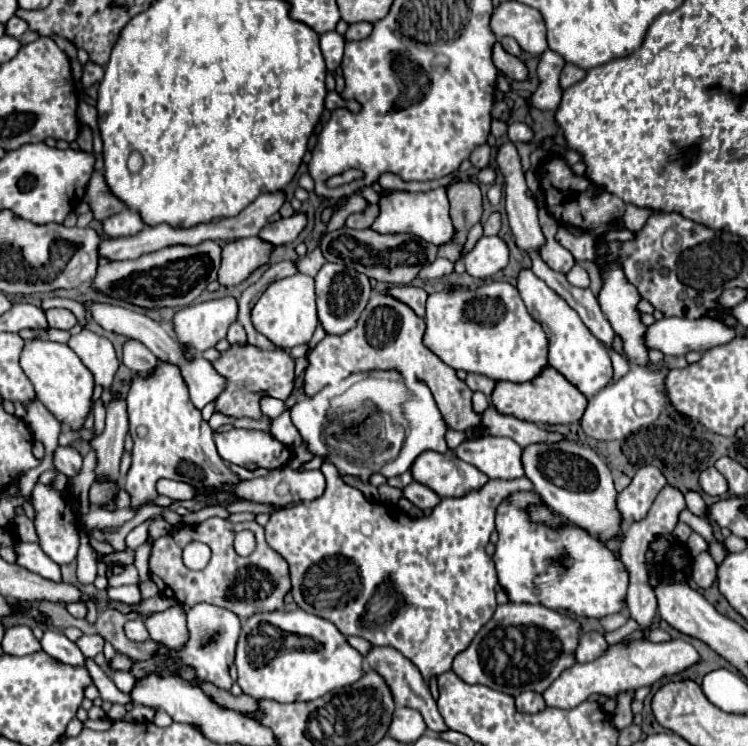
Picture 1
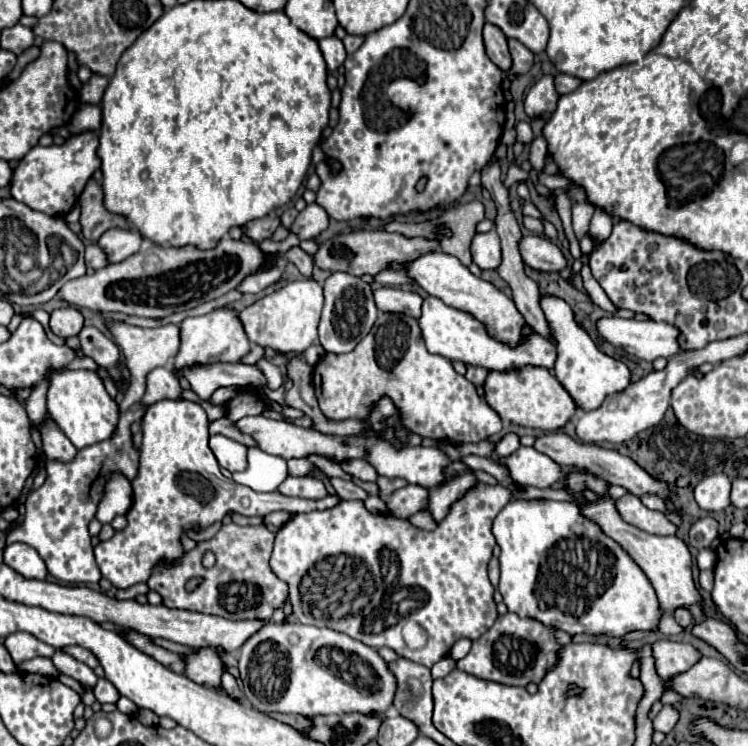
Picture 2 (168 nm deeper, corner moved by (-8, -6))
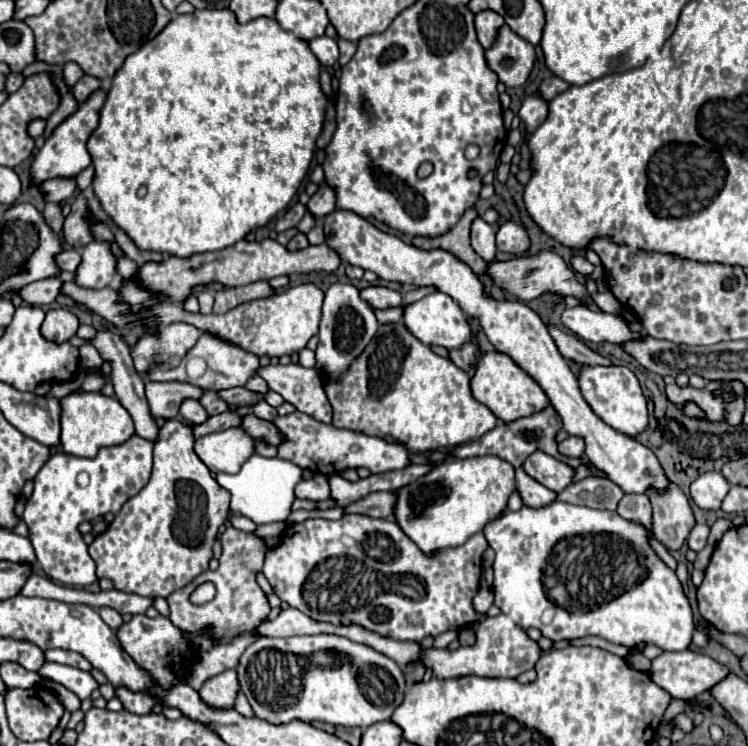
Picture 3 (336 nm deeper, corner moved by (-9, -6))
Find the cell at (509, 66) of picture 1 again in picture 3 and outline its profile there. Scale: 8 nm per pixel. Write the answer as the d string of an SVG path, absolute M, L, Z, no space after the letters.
M477 12L475 14L475 30L477 30L477 38L481 42L483 48L489 48L495 40L497 30L503 26L501 16L497 16L497 12Z

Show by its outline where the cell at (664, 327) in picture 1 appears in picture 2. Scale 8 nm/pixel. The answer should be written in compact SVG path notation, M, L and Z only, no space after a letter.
M620 316L598 320L598 332L616 348L626 350L628 354L642 360L672 358L682 348L676 344L676 328L672 324L660 324L654 320L624 320Z

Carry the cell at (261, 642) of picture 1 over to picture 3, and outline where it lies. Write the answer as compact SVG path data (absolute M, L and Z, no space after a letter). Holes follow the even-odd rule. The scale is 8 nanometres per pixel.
M335 634L291 636L291 638L263 636L245 650L245 654L239 660L237 674L239 674L241 692L247 696L251 708L255 710L255 716L269 720L271 724L287 724L291 720L301 720L301 722L327 722L327 724L335 724L335 726L367 728L375 722L383 722L383 720L391 718L395 708L405 698L405 686L407 686L403 668L397 662L393 662L385 654L381 654L365 644L357 644L357 642L351 642L351 640L347 640L343 636L335 636ZM263 650L283 650L285 654L305 656L305 660L309 662L309 668L305 670L305 676L301 678L301 682L281 680L281 670L279 670L279 676L275 676L275 670L269 664L269 660L265 664L261 662L263 658L267 658L267 654L263 654Z

